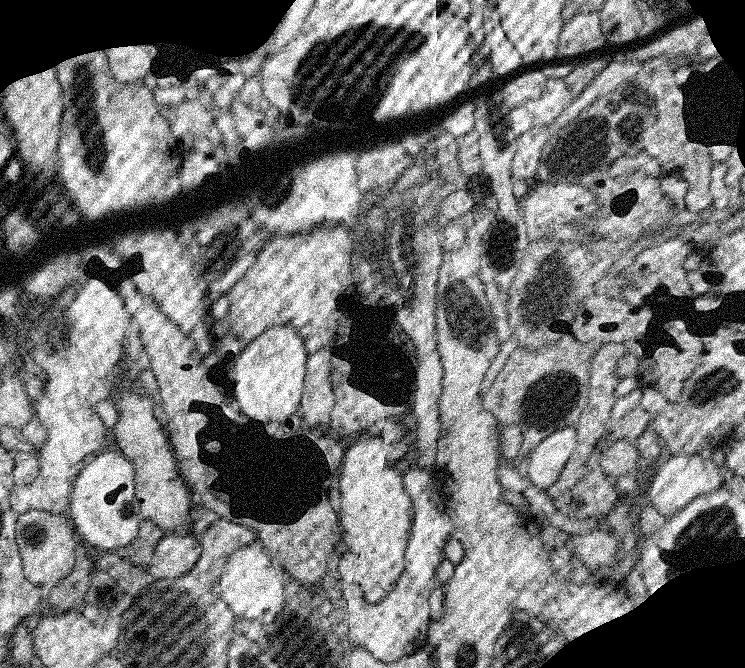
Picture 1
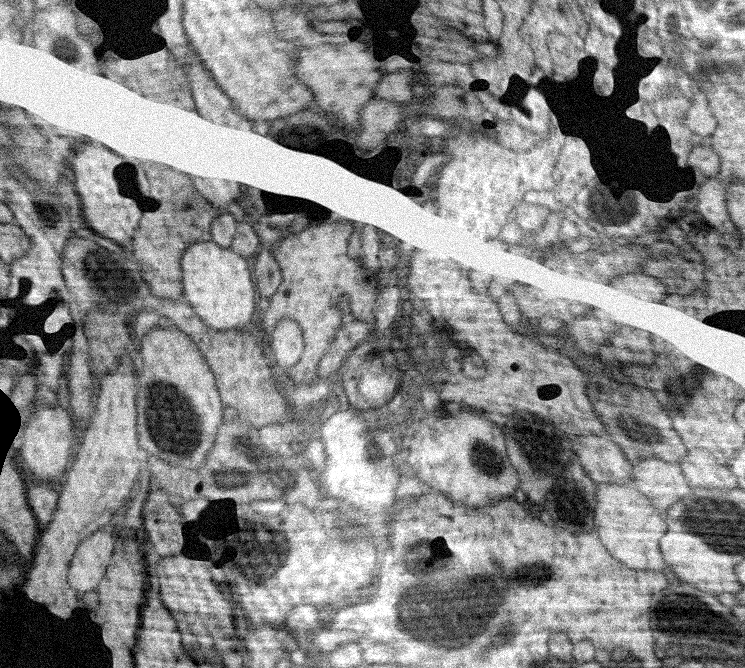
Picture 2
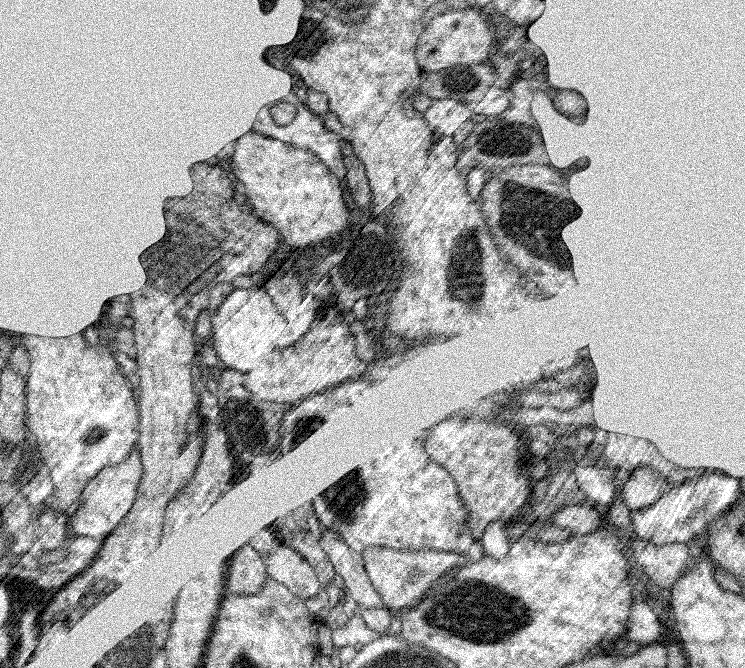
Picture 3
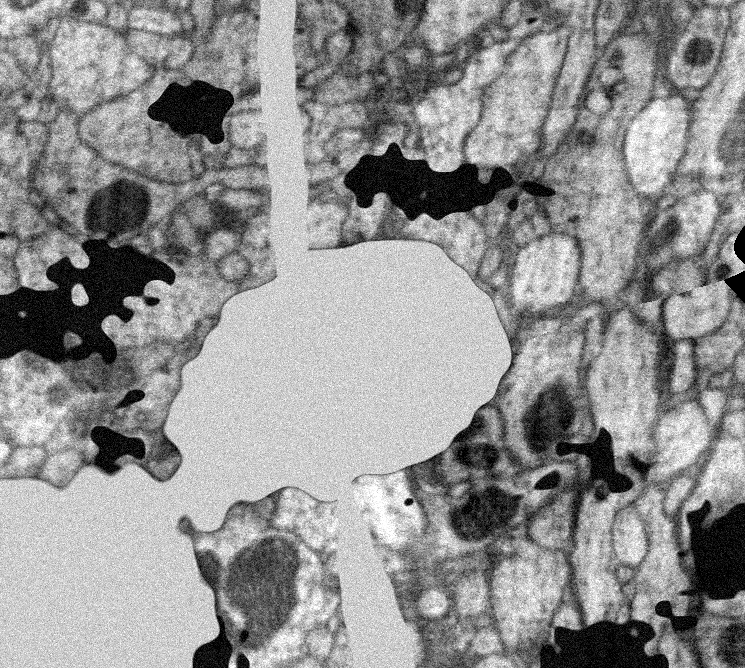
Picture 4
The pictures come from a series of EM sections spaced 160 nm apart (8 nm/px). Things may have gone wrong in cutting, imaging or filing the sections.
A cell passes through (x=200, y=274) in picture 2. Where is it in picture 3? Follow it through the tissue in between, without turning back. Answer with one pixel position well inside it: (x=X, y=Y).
(x=249, y=335)

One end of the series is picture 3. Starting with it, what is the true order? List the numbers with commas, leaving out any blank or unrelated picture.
3, 1, 4, 2

